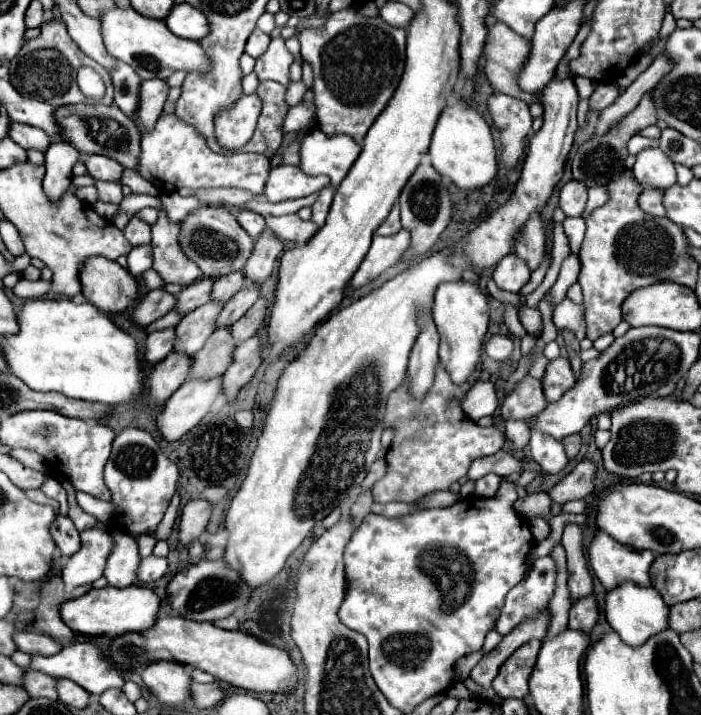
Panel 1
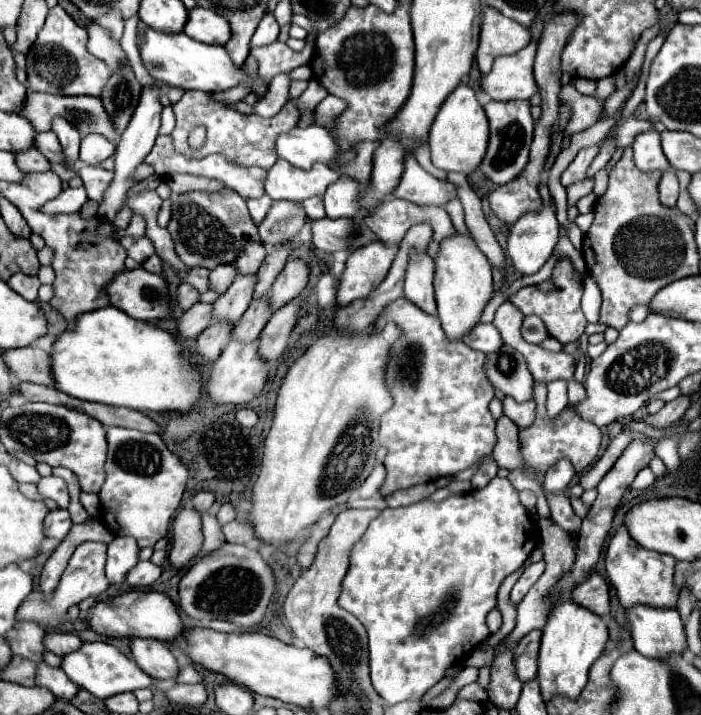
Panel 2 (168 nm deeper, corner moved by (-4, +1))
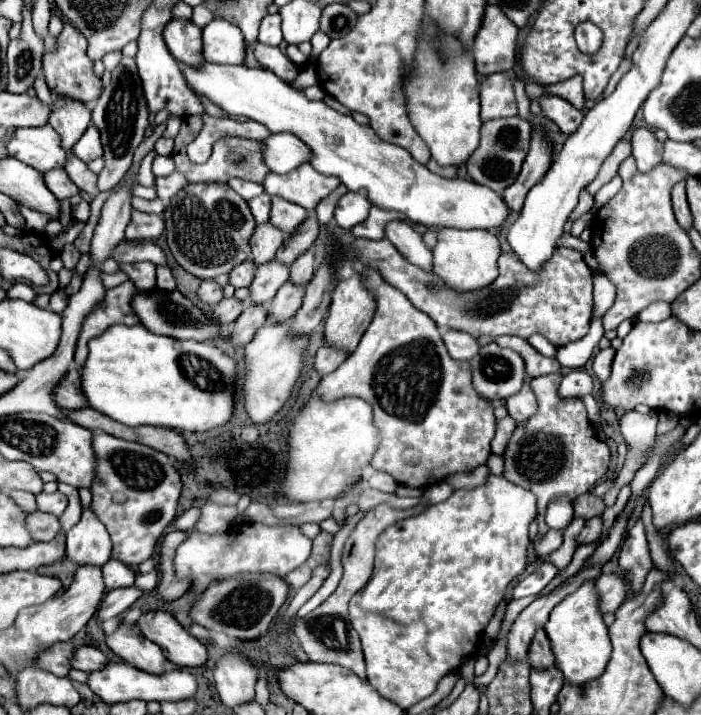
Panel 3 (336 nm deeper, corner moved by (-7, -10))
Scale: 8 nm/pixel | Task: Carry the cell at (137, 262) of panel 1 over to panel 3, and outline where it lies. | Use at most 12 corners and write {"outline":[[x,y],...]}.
{"outline":[[168,267],[156,269],[156,285],[164,291],[176,289]]}

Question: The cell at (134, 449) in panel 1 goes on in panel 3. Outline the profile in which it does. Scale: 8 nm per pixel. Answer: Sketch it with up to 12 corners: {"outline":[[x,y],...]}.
{"outline":[[96,433],[90,509],[138,567],[182,479],[152,447]]}

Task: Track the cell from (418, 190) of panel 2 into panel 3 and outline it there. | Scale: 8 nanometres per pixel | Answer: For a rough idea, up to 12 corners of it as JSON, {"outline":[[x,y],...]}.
{"outline":[[182,67],[232,117],[426,227],[492,229],[496,191],[444,179],[272,71]]}

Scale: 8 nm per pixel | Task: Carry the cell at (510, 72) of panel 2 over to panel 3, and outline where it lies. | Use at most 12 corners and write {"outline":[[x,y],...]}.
{"outline":[[508,73],[482,81],[482,119],[518,113]]}

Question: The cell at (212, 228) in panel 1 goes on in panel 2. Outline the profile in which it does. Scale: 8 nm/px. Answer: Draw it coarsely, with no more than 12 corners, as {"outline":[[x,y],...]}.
{"outline":[[171,194],[167,230],[189,268],[235,262],[257,236],[245,198]]}

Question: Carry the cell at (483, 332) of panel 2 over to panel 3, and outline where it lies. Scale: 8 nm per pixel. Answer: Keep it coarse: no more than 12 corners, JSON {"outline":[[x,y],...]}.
{"outline":[[446,331],[444,343],[452,359],[470,361],[478,341],[462,331]]}

